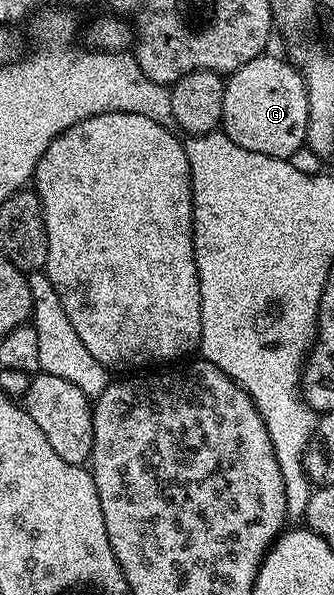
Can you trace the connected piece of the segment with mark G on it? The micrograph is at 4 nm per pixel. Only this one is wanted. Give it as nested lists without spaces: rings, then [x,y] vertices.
[[[267,52],[256,60],[248,60],[244,68],[225,79],[220,130],[240,148],[248,148],[248,152],[288,160],[306,145],[310,101],[306,81],[297,66],[285,57],[273,58],[272,54]]]

